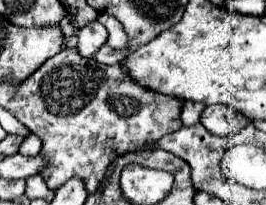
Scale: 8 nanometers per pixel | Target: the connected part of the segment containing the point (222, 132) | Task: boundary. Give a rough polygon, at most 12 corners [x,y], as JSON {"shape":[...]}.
{"shape":[[208,105],[200,123],[218,137],[246,127],[244,115]]}

